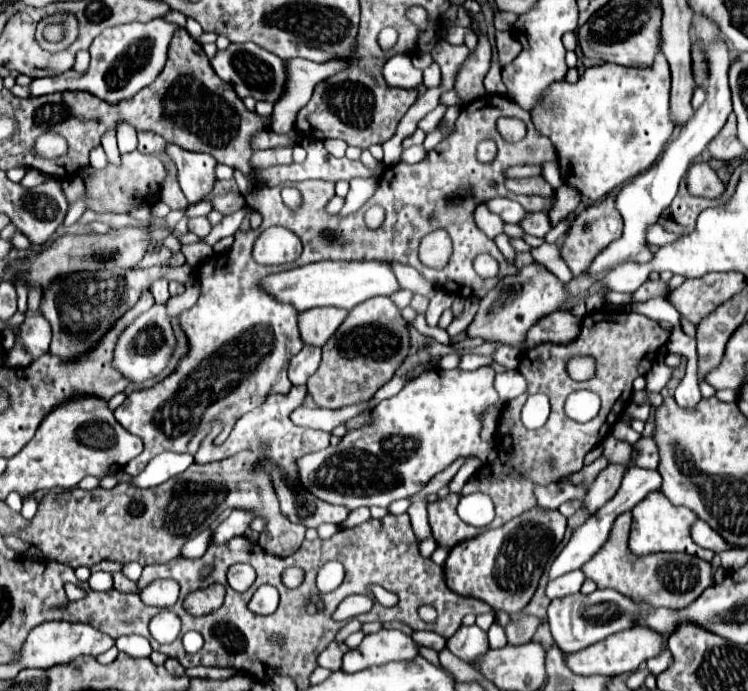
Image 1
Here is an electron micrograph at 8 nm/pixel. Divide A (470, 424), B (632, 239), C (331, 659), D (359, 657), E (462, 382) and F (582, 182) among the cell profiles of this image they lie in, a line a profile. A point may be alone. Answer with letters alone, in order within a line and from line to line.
A E
B
C
D
F

